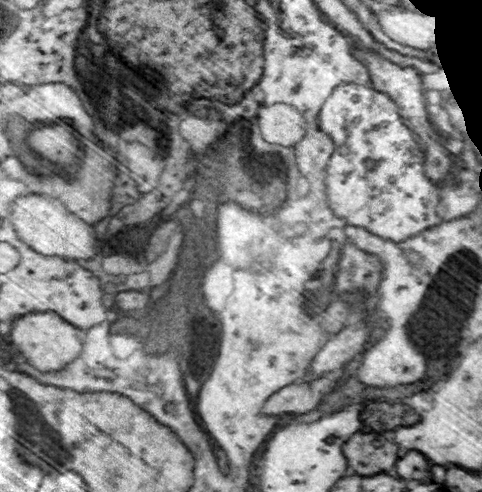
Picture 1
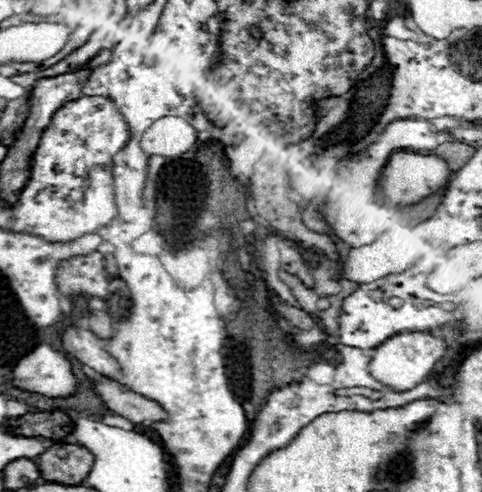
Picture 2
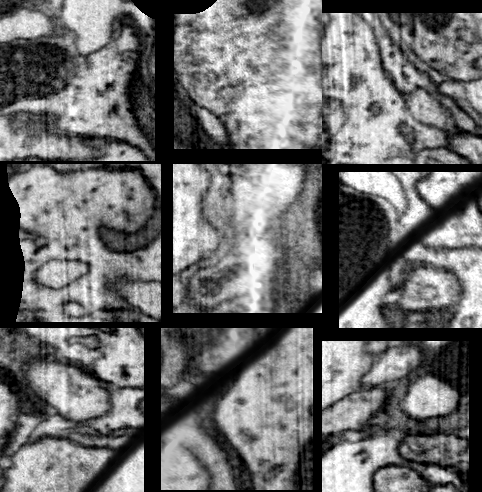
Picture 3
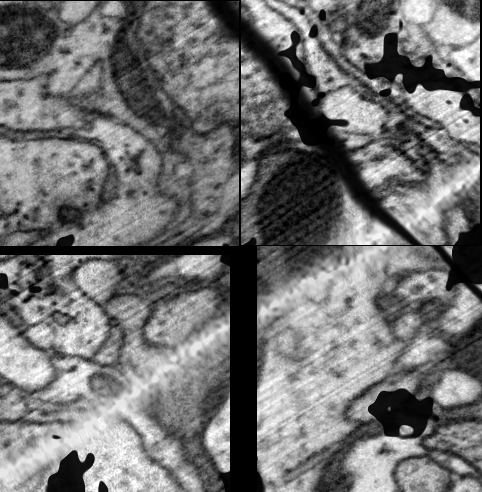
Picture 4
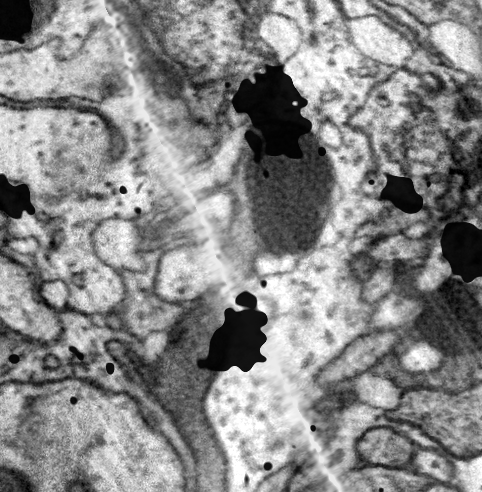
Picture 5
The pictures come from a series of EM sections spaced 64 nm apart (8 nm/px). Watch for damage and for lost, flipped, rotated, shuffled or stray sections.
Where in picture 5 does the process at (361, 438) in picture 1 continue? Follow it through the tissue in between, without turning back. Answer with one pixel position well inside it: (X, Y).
(380, 447)

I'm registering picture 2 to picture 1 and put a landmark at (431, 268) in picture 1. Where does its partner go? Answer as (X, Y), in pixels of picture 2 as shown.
(15, 276)

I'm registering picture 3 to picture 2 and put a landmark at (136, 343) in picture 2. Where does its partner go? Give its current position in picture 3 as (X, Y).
(330, 360)

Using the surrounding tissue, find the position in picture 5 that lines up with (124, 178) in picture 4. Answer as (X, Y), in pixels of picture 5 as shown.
(128, 146)

